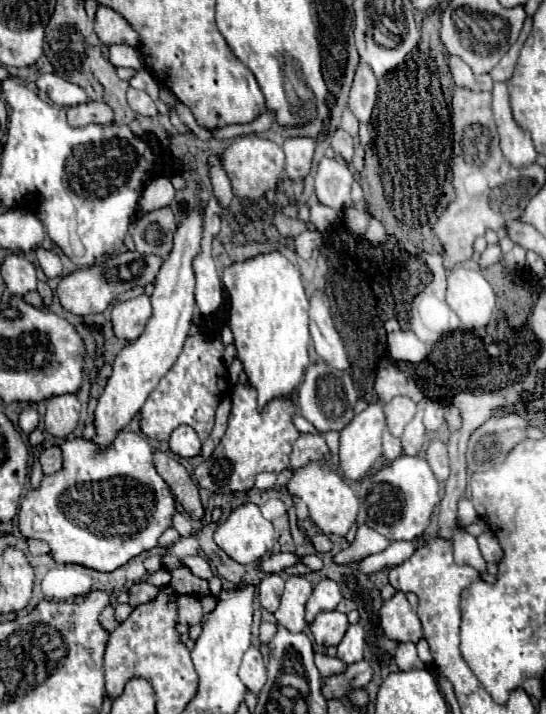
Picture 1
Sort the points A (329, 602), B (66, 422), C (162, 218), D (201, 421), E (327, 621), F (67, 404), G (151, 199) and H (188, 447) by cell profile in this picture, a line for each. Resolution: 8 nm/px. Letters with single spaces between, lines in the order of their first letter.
A
B F
C
D
E
G
H

